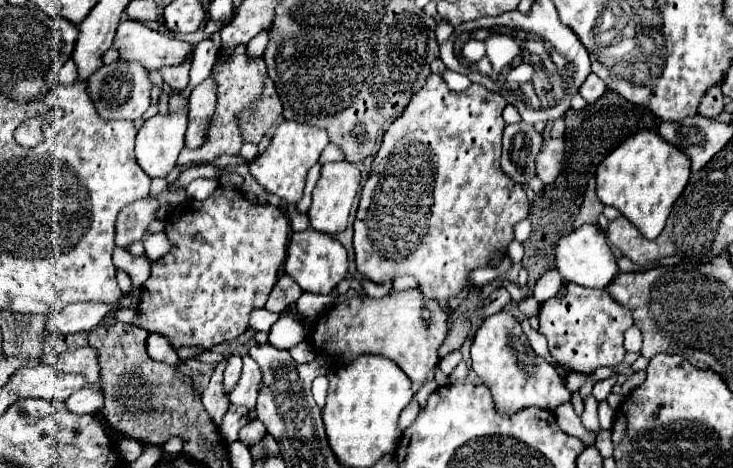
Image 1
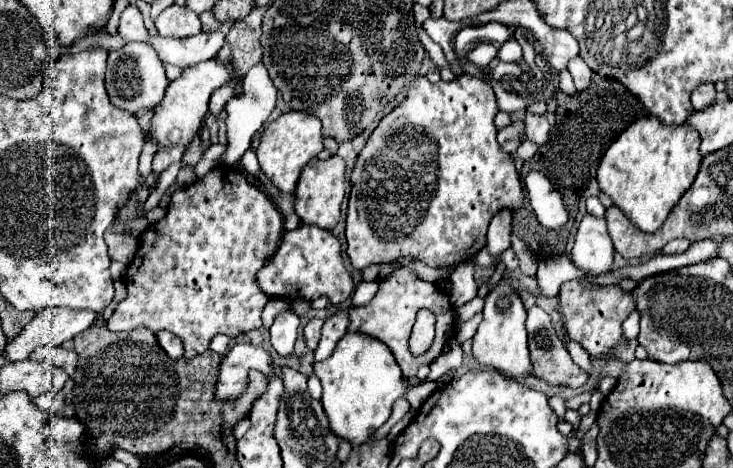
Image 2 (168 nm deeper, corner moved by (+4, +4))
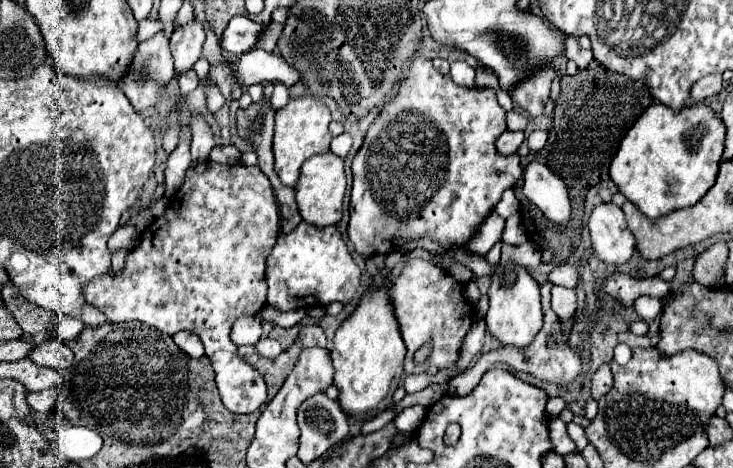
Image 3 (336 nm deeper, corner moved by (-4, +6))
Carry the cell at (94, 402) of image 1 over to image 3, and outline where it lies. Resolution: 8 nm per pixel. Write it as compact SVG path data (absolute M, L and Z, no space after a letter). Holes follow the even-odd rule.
M46 389L44 393L28 393L26 403L34 412L50 413L54 409L54 403L58 401L58 389Z

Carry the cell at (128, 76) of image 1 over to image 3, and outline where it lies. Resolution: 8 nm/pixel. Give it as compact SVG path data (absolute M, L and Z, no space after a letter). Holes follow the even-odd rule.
M160 31L138 45L132 67L120 81L120 89L136 111L144 111L148 107L154 107L160 85L168 83L172 75L174 67L168 37L164 35L164 31Z

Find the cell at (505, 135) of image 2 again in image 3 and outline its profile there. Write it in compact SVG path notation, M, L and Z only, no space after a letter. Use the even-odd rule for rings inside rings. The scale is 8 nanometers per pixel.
M504 131L496 139L496 149L498 149L500 155L512 155L512 153L518 151L522 141L524 141L522 131Z

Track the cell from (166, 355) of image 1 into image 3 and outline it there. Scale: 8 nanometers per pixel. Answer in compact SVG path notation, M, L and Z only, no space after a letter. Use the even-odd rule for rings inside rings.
M180 331L174 335L174 343L188 353L190 357L202 357L204 355L204 345L200 343L200 337L192 331Z

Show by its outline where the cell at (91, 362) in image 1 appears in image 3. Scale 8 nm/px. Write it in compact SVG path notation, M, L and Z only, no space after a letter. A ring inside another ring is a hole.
M46 339L30 351L28 359L32 359L38 365L54 367L60 371L72 363L72 351L58 339Z

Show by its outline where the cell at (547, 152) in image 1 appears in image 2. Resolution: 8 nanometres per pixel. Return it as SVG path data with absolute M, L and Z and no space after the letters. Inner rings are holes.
M526 113L524 123L526 123L526 139L530 139L538 147L548 143L548 139L550 139L550 125L548 125L544 115Z

